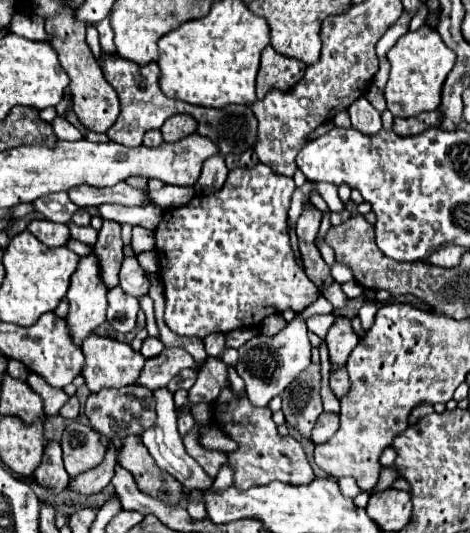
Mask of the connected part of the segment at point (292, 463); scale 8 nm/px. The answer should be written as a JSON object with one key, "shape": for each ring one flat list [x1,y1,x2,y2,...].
{"shape":[[225,385,219,393,219,397,211,403,213,405,213,421,215,425,229,435,239,447,229,457,229,467,233,469,233,485,237,489,251,489,255,485,267,485,271,481,283,481,291,485,303,485,313,481,313,469,307,461,307,455,299,441,293,437,281,437,277,433,277,425,271,419,269,407,253,407,247,393,235,393,231,385]]}

